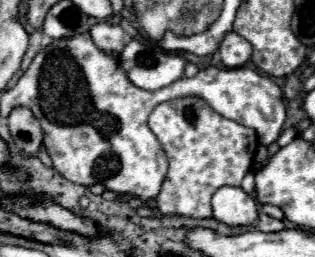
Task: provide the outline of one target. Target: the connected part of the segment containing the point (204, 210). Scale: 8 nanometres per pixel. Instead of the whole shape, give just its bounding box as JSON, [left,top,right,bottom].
[136,96,258,218]

